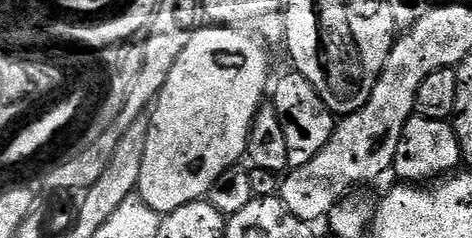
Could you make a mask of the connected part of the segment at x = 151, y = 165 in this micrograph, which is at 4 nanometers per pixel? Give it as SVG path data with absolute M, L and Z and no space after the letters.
M203 26L195 30L192 38L188 41L188 46L184 46L184 50L180 50L180 58L176 58L176 62L172 66L172 74L168 74L168 82L164 82L160 94L152 105L152 111L149 113L148 142L144 142L144 162L140 165L140 182L136 195L154 212L165 214L172 210L180 210L180 206L188 206L193 200L209 197L212 182L216 182L216 178L220 178L220 174L224 174L224 170L235 167L241 161L238 159L243 159L246 156L250 127L256 118L258 109L262 107L267 99L268 85L272 80L272 75L270 76L270 56L266 53L265 46L256 37L250 35L254 34L241 28Z

